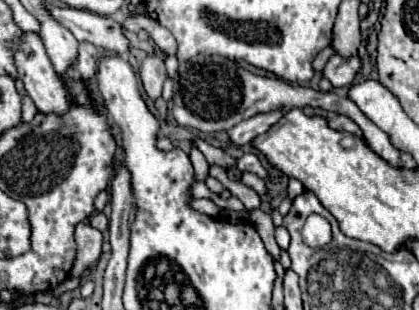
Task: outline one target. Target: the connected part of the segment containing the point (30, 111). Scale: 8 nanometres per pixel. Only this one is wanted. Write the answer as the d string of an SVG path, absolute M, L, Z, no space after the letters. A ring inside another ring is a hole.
M16 78L16 86L18 86L20 94L22 94L22 122L30 122L30 118L34 118L34 114L38 110L34 106L34 102L30 102L30 98L26 98L26 92L22 90L22 82L18 82L18 78Z

